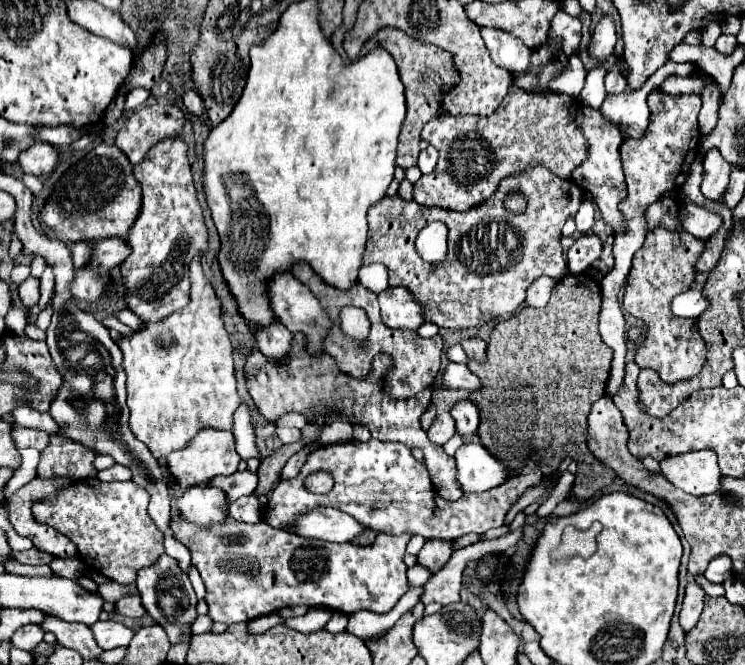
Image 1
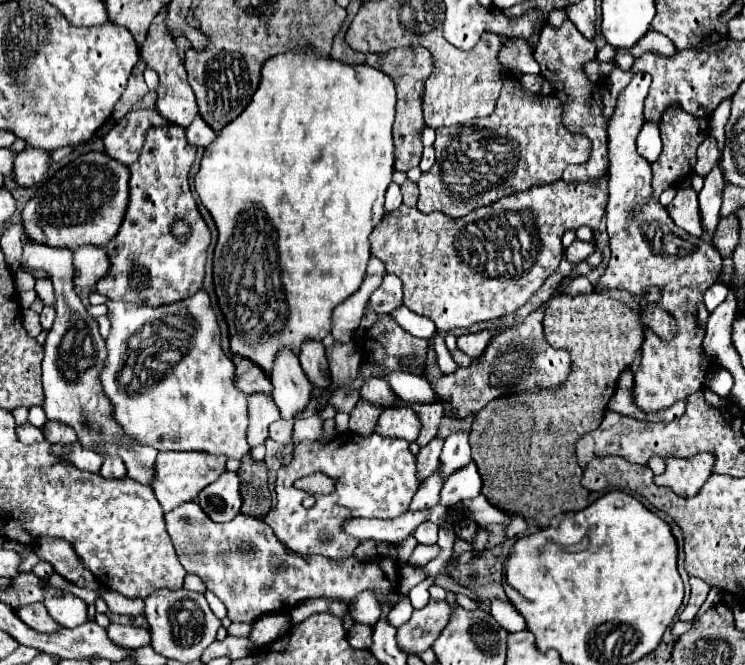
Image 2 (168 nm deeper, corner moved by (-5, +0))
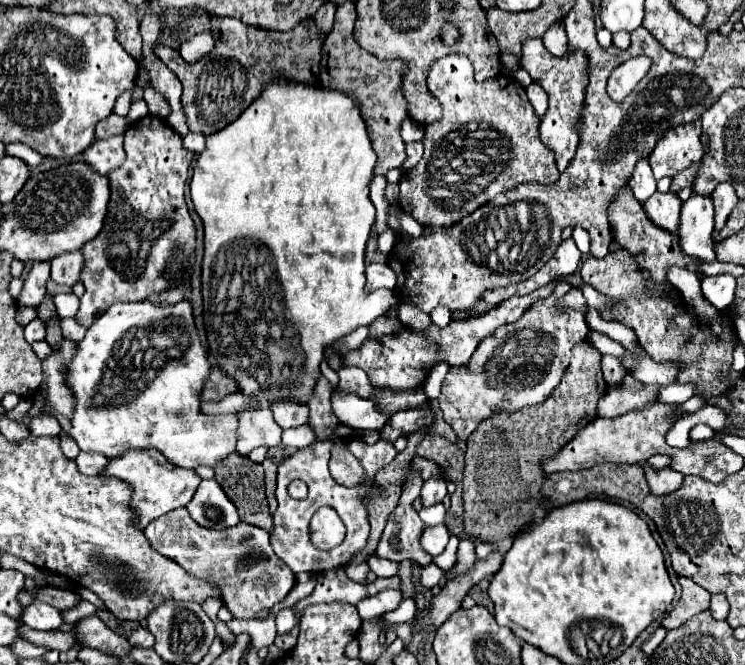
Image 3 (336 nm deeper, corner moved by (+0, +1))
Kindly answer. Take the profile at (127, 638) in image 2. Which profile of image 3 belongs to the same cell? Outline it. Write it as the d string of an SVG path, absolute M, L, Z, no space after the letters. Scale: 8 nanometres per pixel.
M138 627L136 631L128 633L126 639L134 647L152 647L154 645L154 635L148 629L144 629L144 627Z

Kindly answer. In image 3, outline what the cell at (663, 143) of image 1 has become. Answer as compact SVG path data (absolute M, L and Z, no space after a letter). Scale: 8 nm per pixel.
M686 123L670 127L656 143L650 153L650 167L654 179L674 177L682 169L690 167L694 161L700 161L704 155L702 147L702 123Z

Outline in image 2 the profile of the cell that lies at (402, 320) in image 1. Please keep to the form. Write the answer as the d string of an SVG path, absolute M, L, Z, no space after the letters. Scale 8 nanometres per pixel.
M385 274L381 286L371 294L369 308L377 314L389 314L391 310L399 308L403 304L403 290L401 280L393 274Z

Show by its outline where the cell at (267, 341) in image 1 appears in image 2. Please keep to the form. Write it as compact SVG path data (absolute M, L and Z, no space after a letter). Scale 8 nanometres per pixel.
M283 350L271 372L273 400L283 420L295 420L311 402L311 384L301 370L299 358L291 350Z

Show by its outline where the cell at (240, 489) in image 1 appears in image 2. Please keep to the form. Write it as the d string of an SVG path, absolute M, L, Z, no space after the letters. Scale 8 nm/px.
M223 472L211 486L199 494L199 506L213 522L229 522L239 514L239 476L235 472Z

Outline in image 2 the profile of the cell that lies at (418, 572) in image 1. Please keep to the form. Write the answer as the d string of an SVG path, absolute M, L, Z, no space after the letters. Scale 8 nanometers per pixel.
M401 596L401 602L397 606L393 606L385 616L389 616L387 622L391 622L391 626L399 628L411 618L411 612L413 612L413 606L409 602L409 596Z

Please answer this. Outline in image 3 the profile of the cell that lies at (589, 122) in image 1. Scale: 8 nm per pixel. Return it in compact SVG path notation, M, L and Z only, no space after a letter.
M528 39L522 45L522 67L528 69L534 83L538 83L548 93L548 111L540 123L540 137L544 145L550 145L556 151L556 163L560 173L570 165L574 153L580 145L580 123L582 107L588 87L588 59L580 49L568 51L564 57L554 57L540 39Z

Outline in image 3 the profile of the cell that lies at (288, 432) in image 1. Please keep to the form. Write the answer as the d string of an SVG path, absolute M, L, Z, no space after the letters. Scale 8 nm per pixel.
M260 405L258 411L246 409L238 415L238 445L236 451L242 455L248 455L254 447L260 445L268 445L268 447L276 447L280 445L280 435L282 435L282 427L276 425L268 405Z

